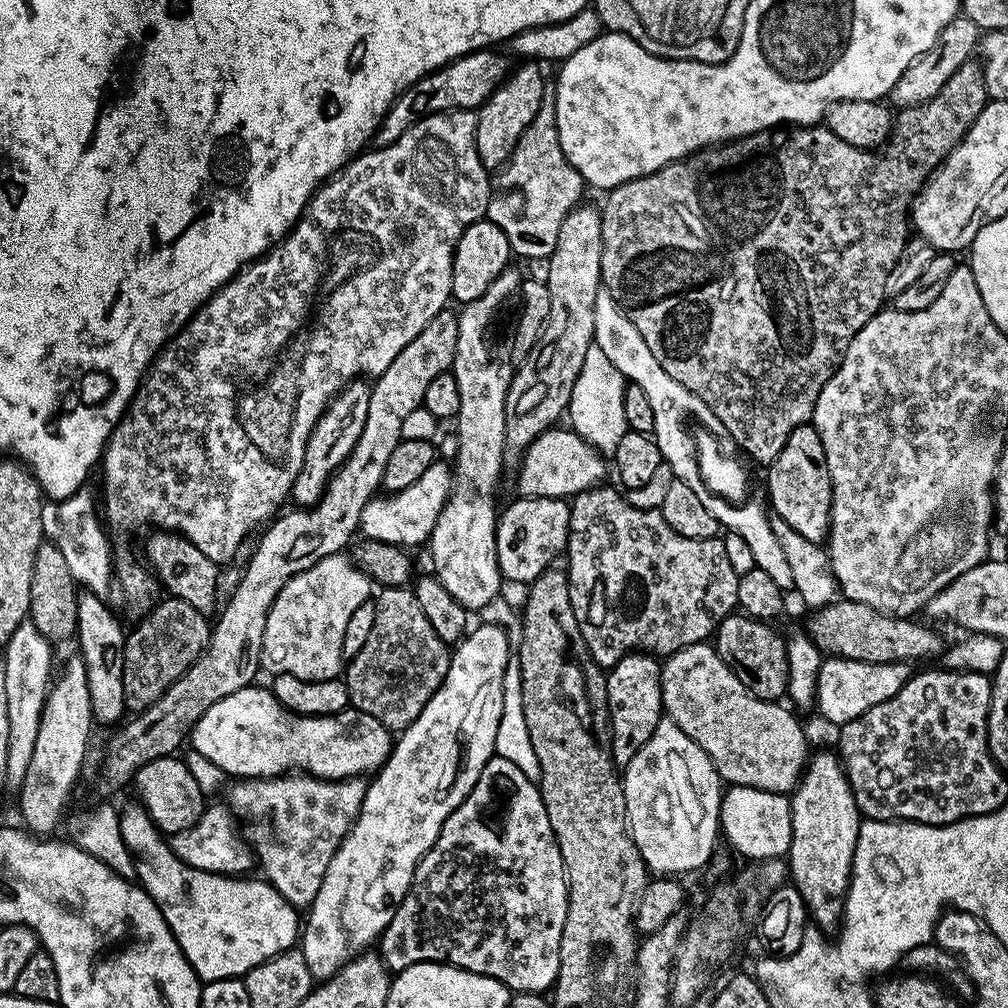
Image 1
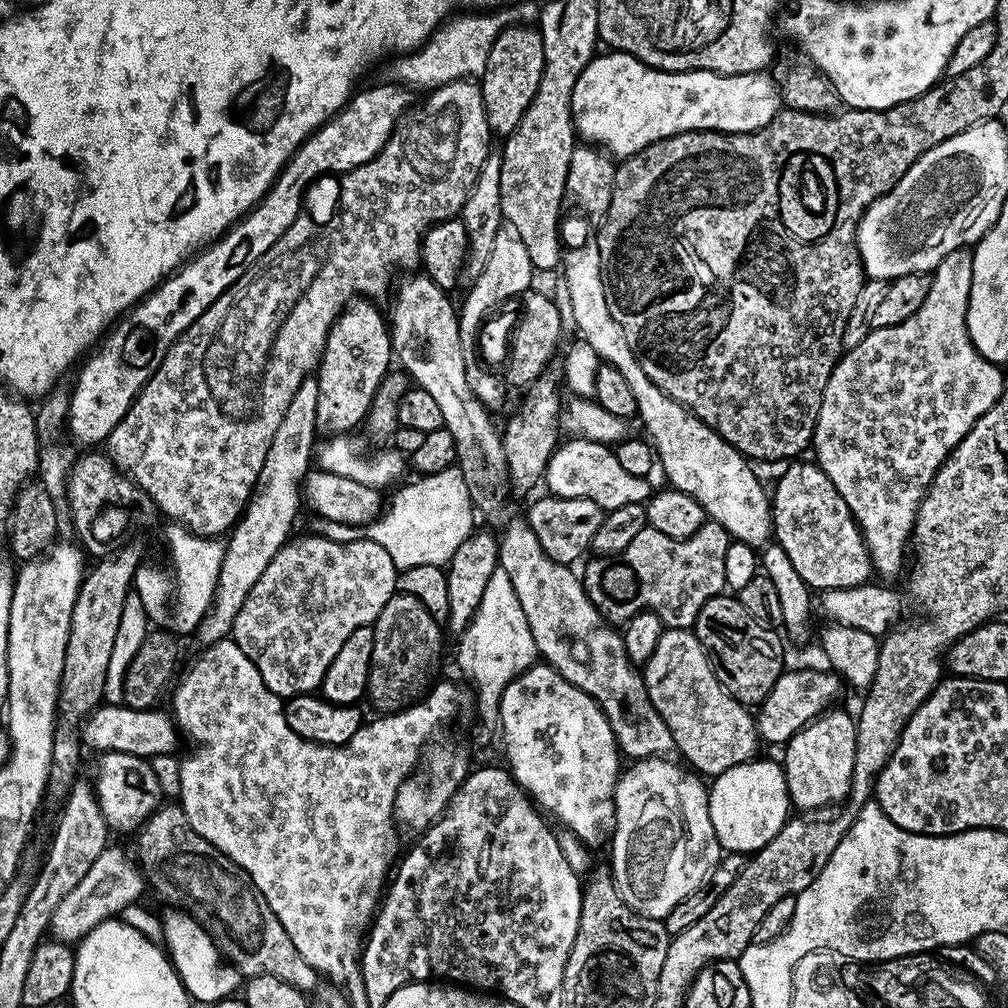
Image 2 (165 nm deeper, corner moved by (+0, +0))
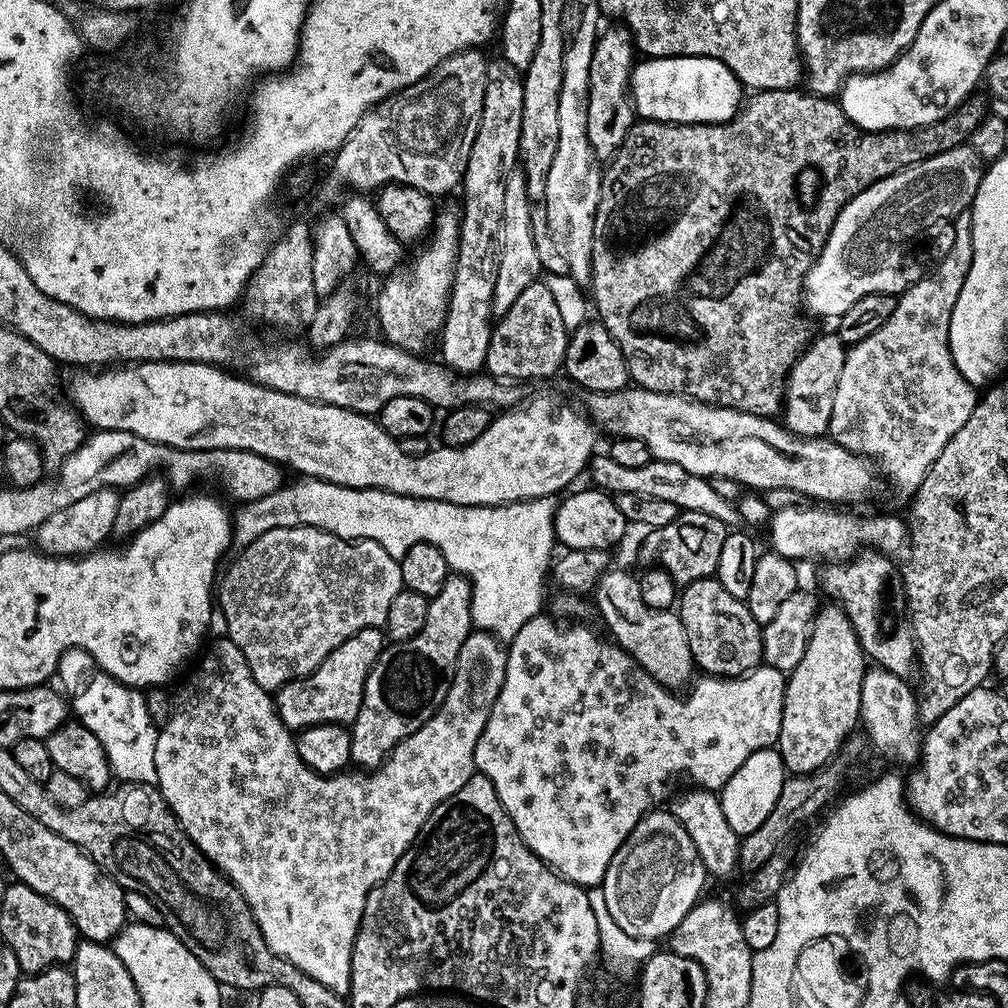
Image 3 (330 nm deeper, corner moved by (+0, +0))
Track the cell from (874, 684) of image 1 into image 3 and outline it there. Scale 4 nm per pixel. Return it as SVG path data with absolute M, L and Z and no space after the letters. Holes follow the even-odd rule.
M541 614L530 618L530 622L526 622L522 626L522 630L518 630L516 637L507 645L506 678L502 682L502 690L490 710L490 718L478 738L478 746L474 750L476 772L490 778L506 814L514 822L514 826L529 852L535 854L539 860L543 860L551 871L567 880L569 884L581 886L596 884L596 886L600 886L604 883L608 864L622 846L622 842L626 842L626 838L634 830L634 826L638 826L638 822L647 812L663 805L660 803L664 799L666 799L665 801L669 799L668 791L675 786L676 776L680 780L689 780L687 783L692 786L699 786L705 790L719 790L731 778L734 770L738 770L738 766L742 766L742 762L746 762L746 758L750 758L750 754L763 748L772 748L779 741L786 676L776 668L767 666L754 668L744 676L704 674L699 677L700 681L697 679L683 693L685 696L681 700L676 700L677 693L675 691L663 688L643 666L636 662L631 654L624 652L617 643L609 642L607 639L604 641L598 633L591 632L587 628L589 626L587 623L561 622L559 619L547 615Z

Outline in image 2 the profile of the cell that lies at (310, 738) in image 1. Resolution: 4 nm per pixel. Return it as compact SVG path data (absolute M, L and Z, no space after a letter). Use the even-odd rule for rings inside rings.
M105 703L89 713L82 724L82 740L89 748L97 748L97 753L125 752L145 758L175 753L178 729L175 720L167 711L130 708L123 703Z

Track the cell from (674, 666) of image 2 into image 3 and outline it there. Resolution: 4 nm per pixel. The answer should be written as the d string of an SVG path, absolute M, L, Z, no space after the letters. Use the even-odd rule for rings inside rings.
M615 570L605 572L594 589L595 596L595 611L596 608L600 611L603 622L612 634L611 639L624 652L631 654L663 688L680 690L693 679L694 665L690 642L686 642L686 630L682 630L679 615L672 610L658 612L647 608L642 602L640 581L635 575Z

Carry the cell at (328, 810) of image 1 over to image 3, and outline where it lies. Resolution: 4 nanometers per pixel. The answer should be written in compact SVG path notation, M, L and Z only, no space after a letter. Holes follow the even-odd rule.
M474 630L468 635L466 642L462 642L462 650L458 650L454 678L450 682L450 690L442 706L438 706L438 710L421 728L414 730L414 734L402 738L402 742L398 742L398 746L392 748L392 753L378 768L373 768L369 772L345 770L330 776L321 776L319 772L307 768L302 762L296 749L296 736L293 729L287 728L277 714L275 699L265 688L258 686L258 682L254 682L254 674L250 674L250 666L242 650L238 650L238 646L234 646L234 642L227 638L221 638L217 644L210 644L207 645L208 653L204 657L201 655L195 661L196 669L185 678L184 685L174 692L170 718L154 737L156 746L154 766L157 768L155 787L160 789L162 798L176 815L181 830L192 839L202 855L207 860L211 860L213 865L219 868L231 880L232 885L244 895L268 949L276 956L287 960L289 964L298 966L298 970L302 970L310 978L322 982L322 986L326 986L331 992L347 993L352 987L352 947L360 929L366 898L376 885L391 874L392 867L398 862L398 858L402 858L405 850L412 847L426 818L430 818L430 814L442 801L450 798L450 794L462 790L462 786L466 786L468 779L476 772L474 750L478 746L478 738L490 718L490 710L506 678L508 653L505 645L490 632Z

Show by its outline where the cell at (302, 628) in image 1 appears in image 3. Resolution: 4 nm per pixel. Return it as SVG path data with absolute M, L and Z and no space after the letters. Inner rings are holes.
M295 524L292 528L266 530L266 534L254 538L254 542L243 545L239 551L240 557L228 569L226 569L227 567L223 569L222 579L218 584L218 612L219 615L220 612L224 615L224 624L228 627L227 639L232 640L234 646L238 646L238 650L242 650L242 654L250 666L250 674L254 674L254 682L258 682L258 686L262 686L270 694L279 692L281 686L289 684L291 680L309 676L331 652L338 650L338 646L342 646L342 642L346 642L346 638L358 634L358 630L383 626L390 614L390 602L394 602L394 594L398 594L400 589L404 587L399 559L386 554L386 550L382 550L382 546L378 542L344 540L342 537L330 534L321 528L303 524Z

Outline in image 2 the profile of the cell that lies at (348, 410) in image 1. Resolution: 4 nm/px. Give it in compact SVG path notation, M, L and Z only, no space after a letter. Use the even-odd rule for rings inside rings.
M356 298L349 303L347 309L341 312L332 328L328 331L328 341L320 355L318 375L318 414L316 422L319 431L324 434L348 434L356 427L365 423L368 411L372 405L374 394L382 382L382 378L394 364L392 351L392 334L389 321L379 312L377 305L367 298Z

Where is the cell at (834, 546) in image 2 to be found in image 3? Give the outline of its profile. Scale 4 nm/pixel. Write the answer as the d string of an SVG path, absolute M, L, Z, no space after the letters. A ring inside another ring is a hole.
M861 551L851 560L828 562L820 572L820 584L829 596L844 609L854 626L865 657L877 667L890 670L896 677L909 679L916 664L915 640L907 618L904 581L898 568L881 552Z

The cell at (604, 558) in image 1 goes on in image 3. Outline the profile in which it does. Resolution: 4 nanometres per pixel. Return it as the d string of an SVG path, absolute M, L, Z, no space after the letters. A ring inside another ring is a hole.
M681 511L670 526L653 528L640 544L640 556L648 566L659 566L669 572L678 586L695 580L715 577L718 558L722 554L722 542L726 542L730 528L710 514Z

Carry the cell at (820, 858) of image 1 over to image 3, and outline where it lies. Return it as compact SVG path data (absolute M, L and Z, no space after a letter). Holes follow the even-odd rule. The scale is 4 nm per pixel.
M839 606L828 607L832 608L821 607L817 611L802 660L786 676L778 751L785 769L792 774L817 772L822 765L829 764L860 719L860 694L866 671L866 657L844 609Z

